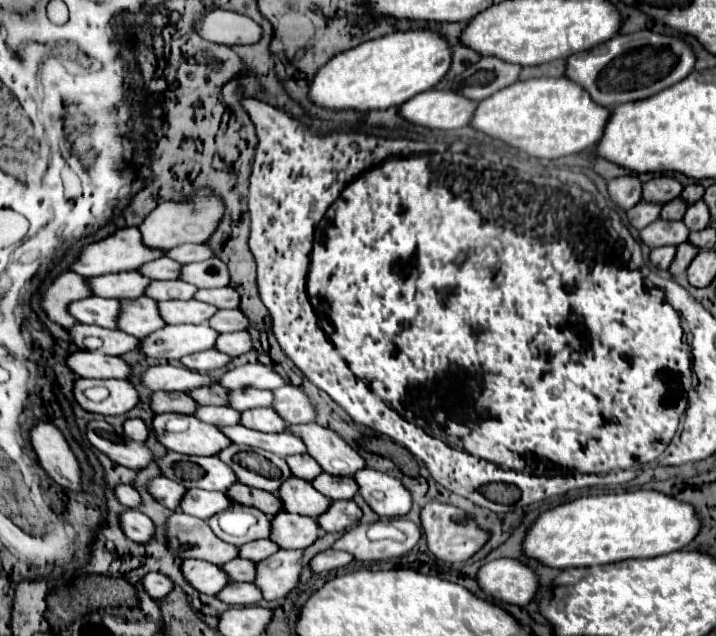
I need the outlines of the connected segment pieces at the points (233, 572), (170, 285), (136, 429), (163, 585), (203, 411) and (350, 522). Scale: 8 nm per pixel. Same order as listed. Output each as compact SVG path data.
M241 557L227 561L227 565L221 565L221 569L231 581L251 581L251 577L255 577L255 563Z
M151 281L145 289L145 295L155 299L155 301L165 301L165 299L191 299L195 295L197 287L187 285L185 281Z
M127 419L123 423L123 431L133 441L145 441L149 437L149 431L147 431L147 427L145 427L145 423L141 419Z
M147 573L143 579L143 589L145 593L151 597L151 599L159 599L159 597L165 597L173 585L171 585L171 579L169 577L163 577L161 573Z
M205 405L205 407L197 407L195 413L193 413L199 421L203 423L211 423L215 427L225 427L225 425L237 425L239 423L239 417L241 413L227 407L227 405L219 405L219 407L213 407L213 405Z
M333 501L325 513L317 517L317 523L327 533L343 533L345 529L357 525L361 519L361 509L355 501Z

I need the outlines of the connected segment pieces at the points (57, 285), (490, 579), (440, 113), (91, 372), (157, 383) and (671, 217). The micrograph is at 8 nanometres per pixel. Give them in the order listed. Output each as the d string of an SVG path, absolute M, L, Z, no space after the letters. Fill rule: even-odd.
M65 271L61 275L57 275L51 285L45 289L43 297L41 297L41 309L47 313L47 317L61 325L63 329L69 329L75 319L69 317L67 313L67 305L71 301L77 301L79 297L89 297L89 287L87 281L83 277L79 277L73 271Z
M497 559L477 571L477 585L493 601L525 607L537 593L537 575L515 559Z
M423 91L411 101L397 107L397 113L413 123L427 129L451 131L469 125L471 113L475 111L475 101L459 97L455 91Z
M75 351L65 359L67 367L77 377L91 377L91 379L127 379L129 365L119 357L109 357L95 351Z
M153 365L141 375L141 383L149 391L191 391L199 385L215 383L215 379L197 371L189 371L185 367Z
M677 197L675 201L669 201L667 205L663 205L661 219L665 219L665 221L679 221L685 215L685 211L687 211L687 203L681 197Z

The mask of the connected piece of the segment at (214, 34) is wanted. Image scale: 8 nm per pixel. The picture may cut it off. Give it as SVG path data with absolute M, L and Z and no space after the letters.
M215 9L207 11L201 19L195 21L195 33L205 41L217 45L249 45L261 39L261 27L253 19L225 9L217 9L215 15L223 17L213 19L213 11Z

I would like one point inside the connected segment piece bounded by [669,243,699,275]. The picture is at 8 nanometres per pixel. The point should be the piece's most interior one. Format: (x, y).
(685, 253)

